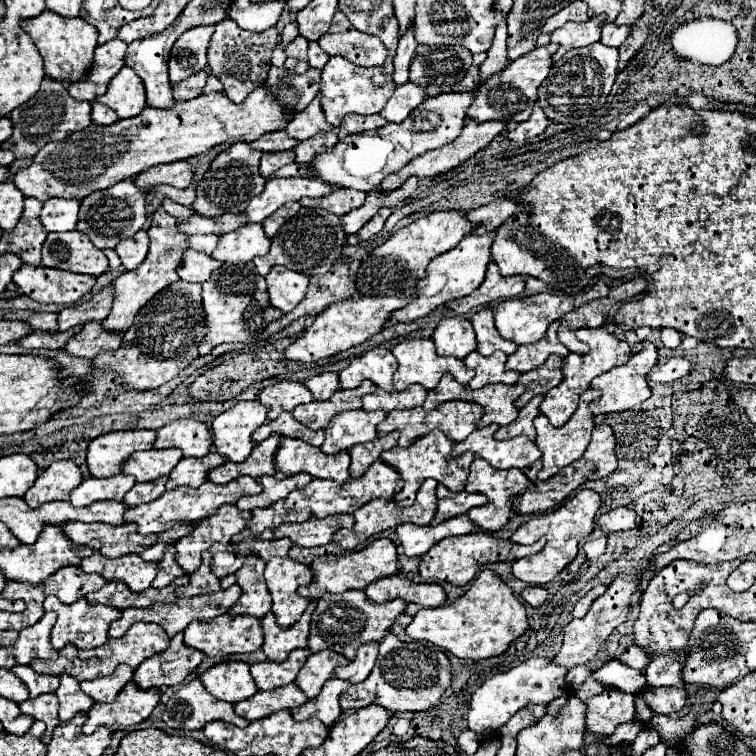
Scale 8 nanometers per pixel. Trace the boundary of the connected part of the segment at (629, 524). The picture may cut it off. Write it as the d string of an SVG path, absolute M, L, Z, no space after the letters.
M616 507L608 513L602 513L598 517L598 527L604 533L612 533L612 531L624 531L624 529L632 529L636 525L636 511L630 507Z

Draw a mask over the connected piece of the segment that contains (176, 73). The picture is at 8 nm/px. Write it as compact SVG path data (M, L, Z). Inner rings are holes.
M194 27L176 39L168 61L172 85L184 81L186 77L206 67L206 51L208 51L212 33L214 33L214 27Z

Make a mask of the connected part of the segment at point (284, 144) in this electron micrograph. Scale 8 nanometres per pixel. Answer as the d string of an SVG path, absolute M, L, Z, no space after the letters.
M286 129L264 133L260 139L252 141L252 147L260 149L260 151L286 151L286 149L294 149L296 145L298 145L298 141L294 137L290 137L286 133Z

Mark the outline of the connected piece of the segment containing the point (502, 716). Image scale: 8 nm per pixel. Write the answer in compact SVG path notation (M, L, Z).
M534 657L534 659L520 663L518 667L510 669L510 671L506 671L506 673L498 673L494 677L490 677L472 695L470 713L468 713L468 727L476 733L484 733L488 729L496 731L526 703L544 703L546 705L548 701L566 693L564 675L566 675L566 669L554 665L550 659Z

